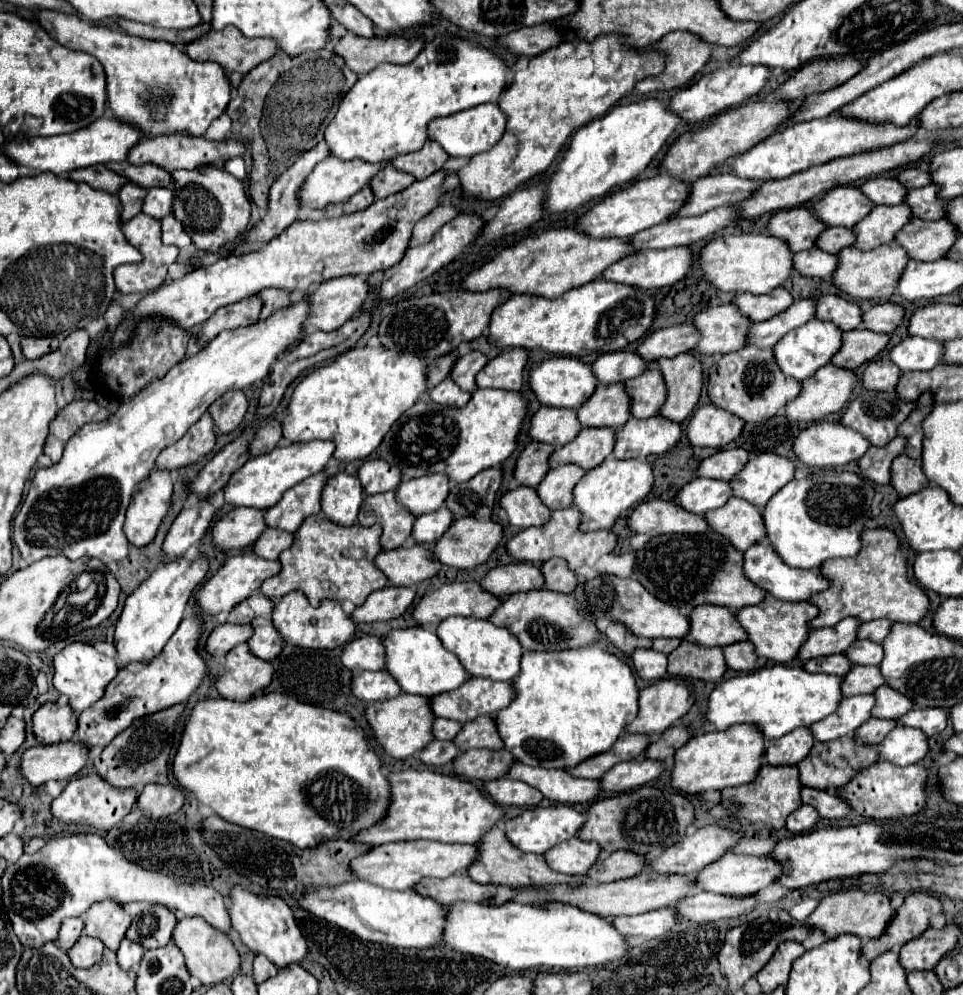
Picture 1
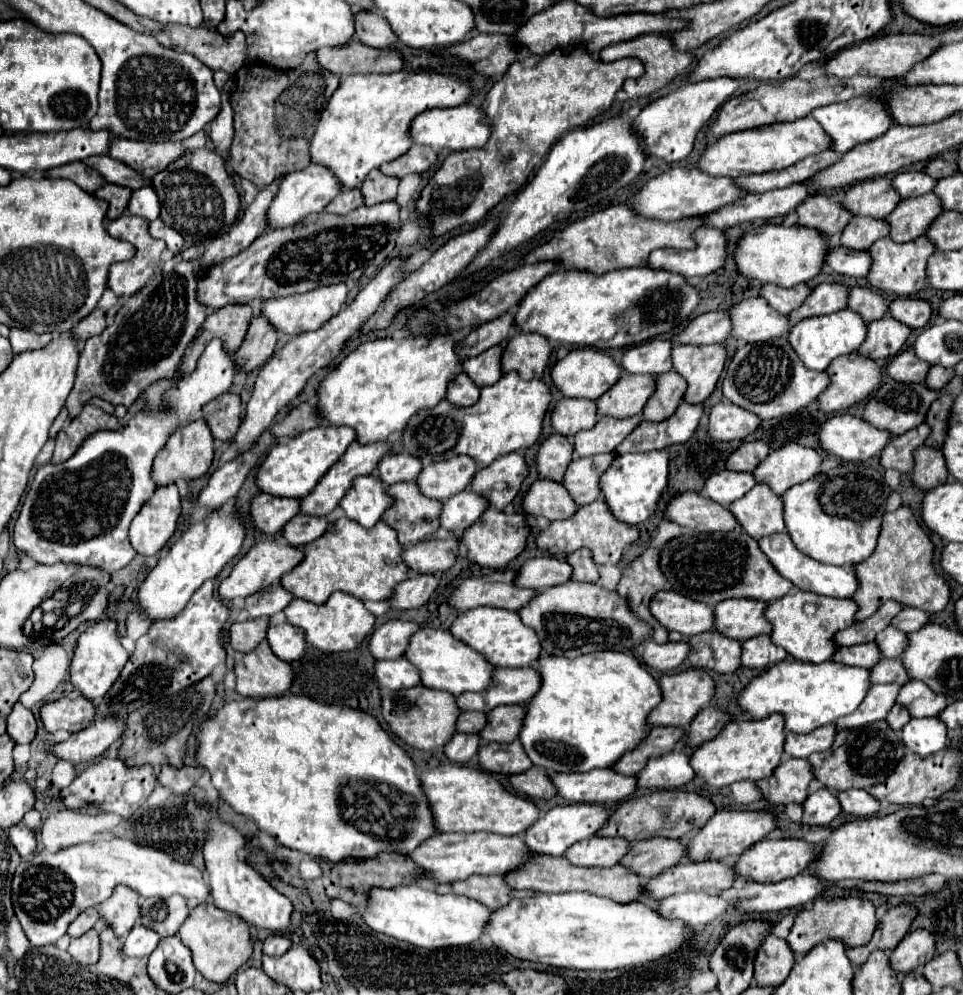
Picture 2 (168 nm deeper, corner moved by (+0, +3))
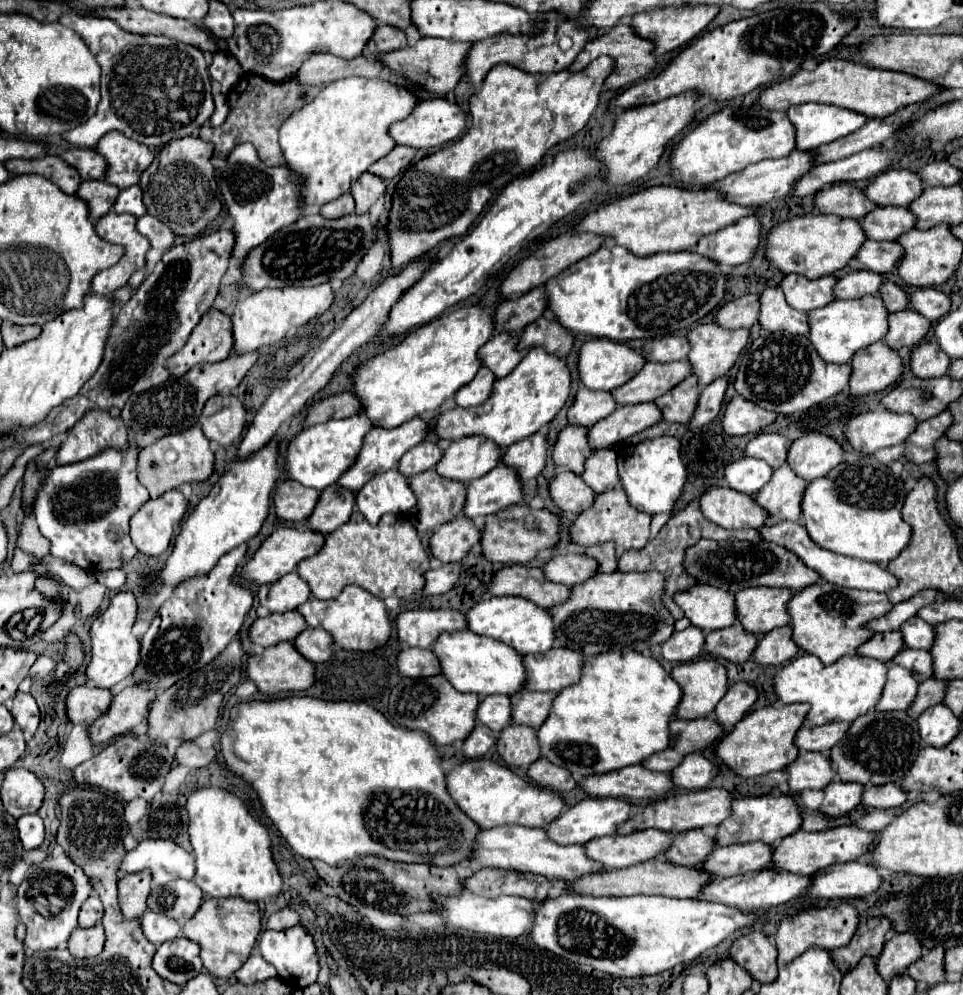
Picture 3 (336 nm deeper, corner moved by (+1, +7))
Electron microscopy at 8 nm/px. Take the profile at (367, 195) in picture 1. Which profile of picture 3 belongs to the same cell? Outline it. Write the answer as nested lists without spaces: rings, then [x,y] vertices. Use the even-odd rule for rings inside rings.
[[[343,194],[337,200],[321,206],[321,216],[325,218],[337,218],[337,216],[345,216],[355,212],[355,200],[351,194]]]

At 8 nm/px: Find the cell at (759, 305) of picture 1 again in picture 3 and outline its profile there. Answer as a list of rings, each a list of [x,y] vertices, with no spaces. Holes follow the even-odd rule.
[[[787,274],[779,288],[785,294],[785,300],[791,308],[809,312],[833,302],[833,284],[835,276],[821,276],[817,280],[805,280],[803,276]]]

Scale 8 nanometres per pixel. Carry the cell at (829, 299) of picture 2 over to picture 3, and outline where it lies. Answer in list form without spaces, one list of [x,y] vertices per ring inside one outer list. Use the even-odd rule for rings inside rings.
[[[849,272],[837,280],[833,286],[833,294],[837,300],[851,300],[861,298],[865,294],[875,294],[881,286],[883,278],[875,272]]]

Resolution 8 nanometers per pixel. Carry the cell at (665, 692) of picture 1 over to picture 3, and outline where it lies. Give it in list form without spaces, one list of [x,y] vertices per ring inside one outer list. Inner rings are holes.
[[[699,658],[679,664],[671,676],[683,690],[675,710],[675,718],[681,720],[709,716],[727,692],[727,670],[717,660]]]

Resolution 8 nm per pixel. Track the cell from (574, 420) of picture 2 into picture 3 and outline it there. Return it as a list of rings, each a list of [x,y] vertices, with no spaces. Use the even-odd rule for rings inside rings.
[[[579,388],[569,412],[567,420],[573,426],[593,426],[595,422],[603,420],[617,408],[611,392],[593,392],[589,388]]]

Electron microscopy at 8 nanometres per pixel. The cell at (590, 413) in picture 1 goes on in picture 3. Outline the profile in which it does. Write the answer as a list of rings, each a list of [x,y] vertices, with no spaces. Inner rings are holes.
[[[679,360],[673,364],[645,362],[645,366],[639,370],[637,376],[633,376],[627,384],[613,390],[611,394],[619,406],[653,402],[657,396],[669,392],[689,374],[691,368],[687,360]]]

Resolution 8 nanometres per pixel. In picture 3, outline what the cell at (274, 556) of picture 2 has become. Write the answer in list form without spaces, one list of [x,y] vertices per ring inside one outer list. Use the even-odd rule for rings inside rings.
[[[277,528],[273,530],[273,534],[257,548],[257,552],[253,554],[253,558],[243,566],[239,578],[241,580],[249,580],[257,586],[261,584],[269,584],[269,582],[275,582],[279,580],[281,576],[289,574],[291,570],[295,570],[295,566],[309,558],[309,556],[315,556],[319,552],[319,546],[323,544],[323,536],[321,534],[315,534],[311,530],[307,532],[301,532],[301,530],[295,530],[295,528]]]

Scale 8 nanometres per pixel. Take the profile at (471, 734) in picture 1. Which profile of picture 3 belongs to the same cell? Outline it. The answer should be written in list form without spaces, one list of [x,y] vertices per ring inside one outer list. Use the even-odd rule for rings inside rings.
[[[517,692],[509,696],[513,724],[539,728],[549,714],[553,696],[553,692]]]

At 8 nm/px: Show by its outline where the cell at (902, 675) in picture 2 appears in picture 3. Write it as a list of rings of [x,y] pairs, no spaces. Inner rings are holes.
[[[903,648],[903,650],[899,650],[889,660],[887,666],[903,666],[903,668],[911,670],[917,682],[923,682],[923,680],[933,676],[931,656],[929,656],[927,650],[909,650],[909,648]]]

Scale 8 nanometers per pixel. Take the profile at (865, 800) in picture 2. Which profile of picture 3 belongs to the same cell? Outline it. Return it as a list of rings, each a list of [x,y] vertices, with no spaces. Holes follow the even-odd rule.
[[[885,784],[885,786],[877,786],[871,788],[867,786],[861,794],[861,804],[863,806],[871,806],[871,808],[897,808],[907,800],[907,794],[901,792],[899,786],[895,784]]]

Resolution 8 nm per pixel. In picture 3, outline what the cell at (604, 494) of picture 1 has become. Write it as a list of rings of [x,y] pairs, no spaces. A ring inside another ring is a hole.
[[[661,436],[655,440],[639,442],[635,446],[619,448],[617,462],[619,462],[621,490],[627,492],[627,500],[635,510],[651,514],[651,516],[659,512],[671,512],[687,478],[685,464],[679,456],[679,446],[681,444],[677,438]]]

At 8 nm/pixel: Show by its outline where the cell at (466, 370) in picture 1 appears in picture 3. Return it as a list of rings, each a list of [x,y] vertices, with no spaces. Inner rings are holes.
[[[511,332],[493,334],[493,338],[479,348],[477,356],[481,366],[489,368],[495,374],[495,378],[507,376],[525,356],[525,352],[515,350],[517,340],[519,340],[517,334],[511,334]]]

